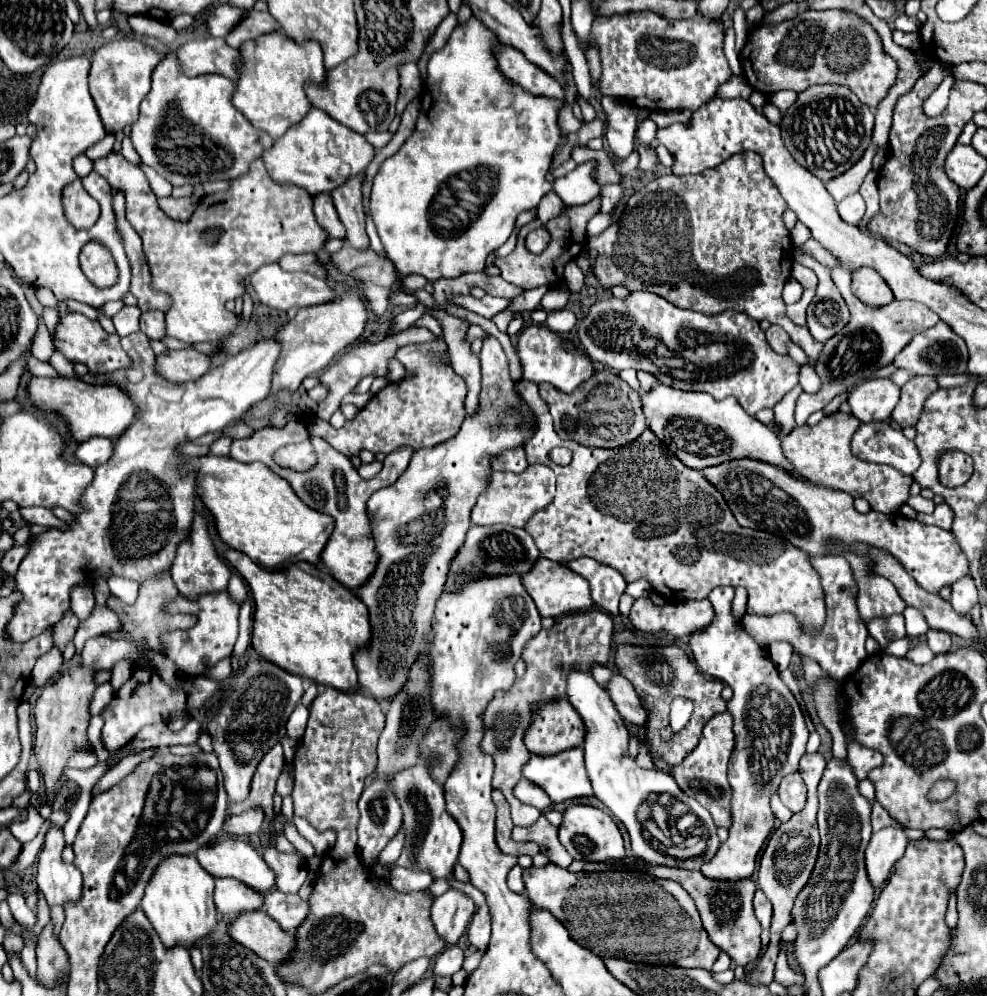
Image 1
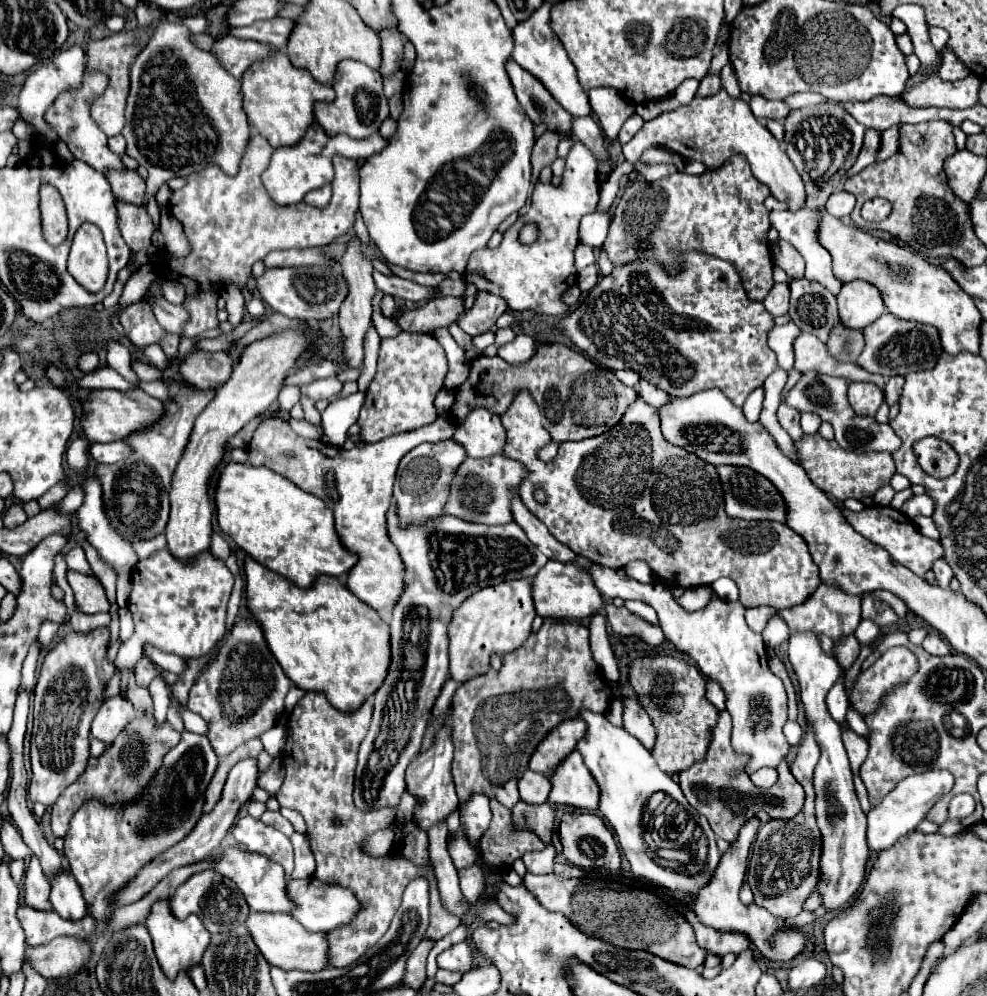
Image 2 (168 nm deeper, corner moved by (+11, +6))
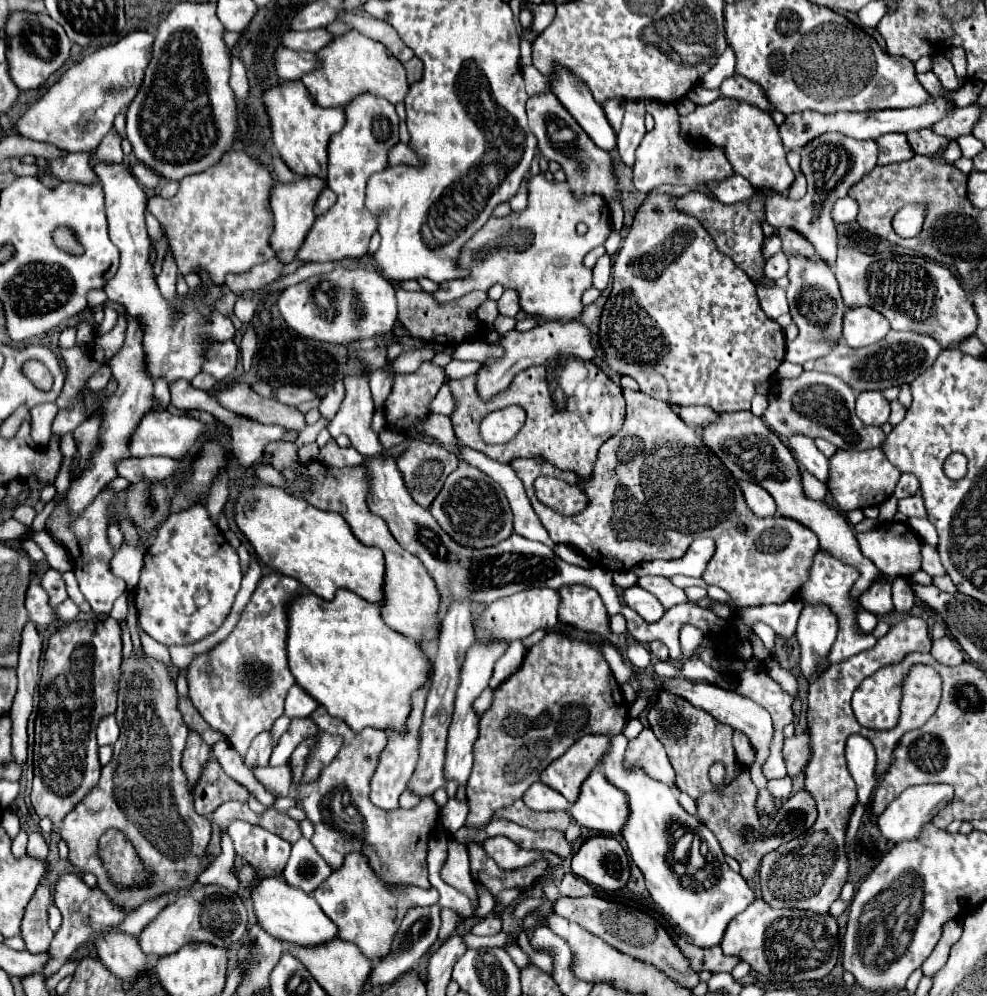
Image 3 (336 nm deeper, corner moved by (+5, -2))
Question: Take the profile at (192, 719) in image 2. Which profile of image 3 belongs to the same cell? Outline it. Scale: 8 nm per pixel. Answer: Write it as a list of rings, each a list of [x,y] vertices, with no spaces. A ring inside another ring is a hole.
[[[223,739],[223,741],[219,741],[215,747],[213,747],[213,755],[215,755],[215,759],[221,763],[221,767],[223,767],[223,771],[231,777],[231,779],[235,779],[237,783],[241,783],[243,787],[247,787],[251,793],[255,793],[255,797],[265,805],[265,807],[271,807],[273,803],[275,803],[275,795],[271,795],[271,793],[267,793],[261,785],[259,785],[259,781],[255,779],[255,775],[247,769],[247,765],[243,763],[243,757]]]

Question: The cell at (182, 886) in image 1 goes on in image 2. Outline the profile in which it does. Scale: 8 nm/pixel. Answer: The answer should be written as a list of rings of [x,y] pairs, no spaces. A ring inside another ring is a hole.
[[[171,897],[157,899],[157,903],[153,903],[153,911],[151,911],[149,919],[145,921],[145,927],[149,929],[149,935],[153,939],[157,961],[159,961],[163,973],[171,979],[177,975],[179,969],[189,969],[191,965],[199,963],[205,947],[209,945],[209,931],[205,931],[205,925],[201,923],[201,919],[197,915],[189,915],[187,921],[181,921],[171,913]]]

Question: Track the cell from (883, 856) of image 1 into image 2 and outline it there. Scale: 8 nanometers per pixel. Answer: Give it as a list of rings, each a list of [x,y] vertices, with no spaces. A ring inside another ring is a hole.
[[[925,771],[921,775],[905,777],[877,807],[871,807],[867,813],[867,845],[871,853],[881,853],[891,847],[897,839],[905,837],[915,829],[919,821],[927,815],[927,811],[939,801],[939,797],[947,795],[953,787],[953,775],[949,771]]]

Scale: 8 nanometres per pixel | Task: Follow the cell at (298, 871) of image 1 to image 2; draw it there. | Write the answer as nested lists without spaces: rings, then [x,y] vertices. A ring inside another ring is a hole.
[[[245,815],[237,819],[231,833],[235,841],[247,851],[263,853],[271,861],[279,863],[285,869],[285,877],[293,873],[293,845],[281,831]]]

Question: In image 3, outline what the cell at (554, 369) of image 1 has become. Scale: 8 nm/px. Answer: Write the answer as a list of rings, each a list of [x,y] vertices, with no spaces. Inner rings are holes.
[[[467,339],[455,347],[455,351],[451,353],[451,359],[483,363],[487,359],[497,359],[501,355],[503,355],[503,351],[499,347],[493,347],[493,345],[489,347],[487,341],[483,341],[483,339]]]

